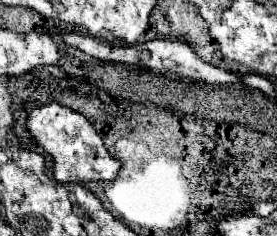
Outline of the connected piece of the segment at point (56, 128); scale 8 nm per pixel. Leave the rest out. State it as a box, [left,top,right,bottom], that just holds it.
[26,102,120,182]

